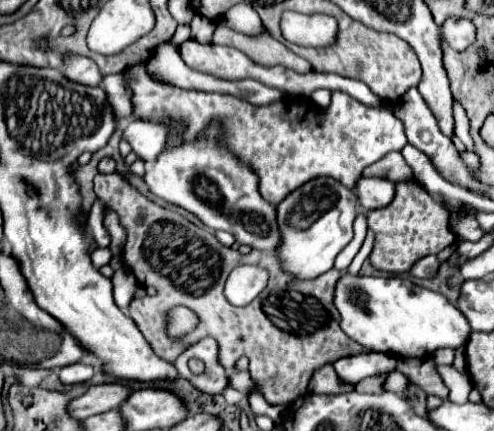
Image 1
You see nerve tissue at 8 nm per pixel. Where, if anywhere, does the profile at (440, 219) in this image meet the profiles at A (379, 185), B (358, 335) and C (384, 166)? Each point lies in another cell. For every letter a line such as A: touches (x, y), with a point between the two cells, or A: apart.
A: touches (387, 204)
B: touches (396, 274)
C: touches (404, 181)

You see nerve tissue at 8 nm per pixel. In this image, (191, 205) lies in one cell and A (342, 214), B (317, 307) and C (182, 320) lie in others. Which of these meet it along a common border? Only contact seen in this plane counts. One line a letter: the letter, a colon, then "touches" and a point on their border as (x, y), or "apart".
A: touches (279, 228)
B: touches (263, 250)
C: apart

